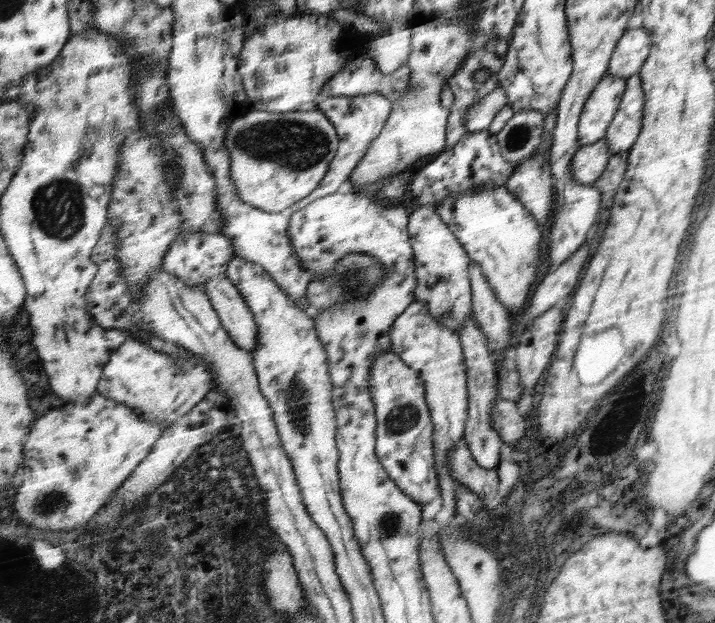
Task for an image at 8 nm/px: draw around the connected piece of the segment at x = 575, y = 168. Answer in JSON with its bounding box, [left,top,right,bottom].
[571,139,611,185]

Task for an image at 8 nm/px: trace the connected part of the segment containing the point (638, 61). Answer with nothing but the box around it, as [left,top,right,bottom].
[608,27,651,78]

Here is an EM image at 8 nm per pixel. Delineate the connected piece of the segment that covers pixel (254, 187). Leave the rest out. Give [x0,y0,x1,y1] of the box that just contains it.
[224,108,338,213]

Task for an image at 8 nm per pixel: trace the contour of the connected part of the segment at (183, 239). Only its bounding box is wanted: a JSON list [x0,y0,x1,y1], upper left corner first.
[163,227,235,286]

